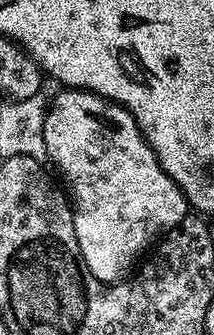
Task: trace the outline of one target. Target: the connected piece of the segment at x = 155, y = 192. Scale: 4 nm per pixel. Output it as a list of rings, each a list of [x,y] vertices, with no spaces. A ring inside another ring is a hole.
[[[63,88],[58,92],[60,94],[55,99],[50,99],[44,116],[47,158],[52,167],[55,165],[63,173],[62,181],[65,186],[67,181],[70,201],[71,198],[75,201],[75,235],[85,260],[85,268],[89,268],[97,280],[114,284],[126,279],[129,274],[127,269],[131,265],[134,267],[148,253],[146,250],[151,245],[152,249],[164,234],[168,234],[173,227],[181,224],[183,218],[188,217],[187,198],[165,172],[165,168],[161,168],[137,120],[133,120],[127,109],[88,90]]]

